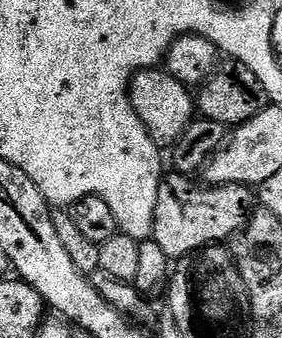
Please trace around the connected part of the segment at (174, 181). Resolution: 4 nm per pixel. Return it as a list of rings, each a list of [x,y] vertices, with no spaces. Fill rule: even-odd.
[[[176,171],[162,176],[159,195],[155,199],[155,211],[153,212],[153,235],[151,240],[159,243],[163,251],[170,259],[180,259],[188,253],[196,253],[198,249],[204,249],[207,245],[228,242],[241,232],[245,222],[249,220],[255,209],[255,193],[247,185],[207,185],[198,183],[193,179]]]

